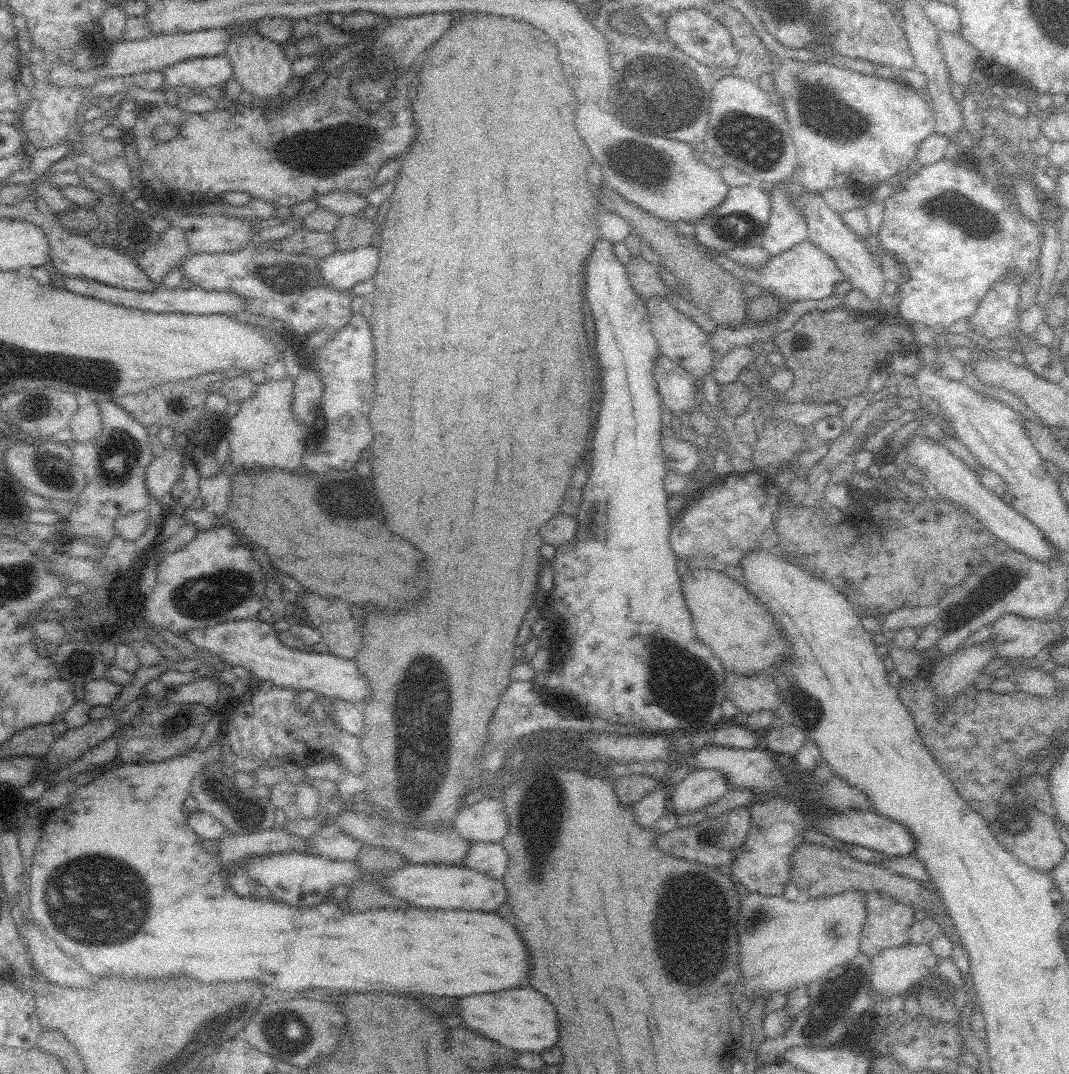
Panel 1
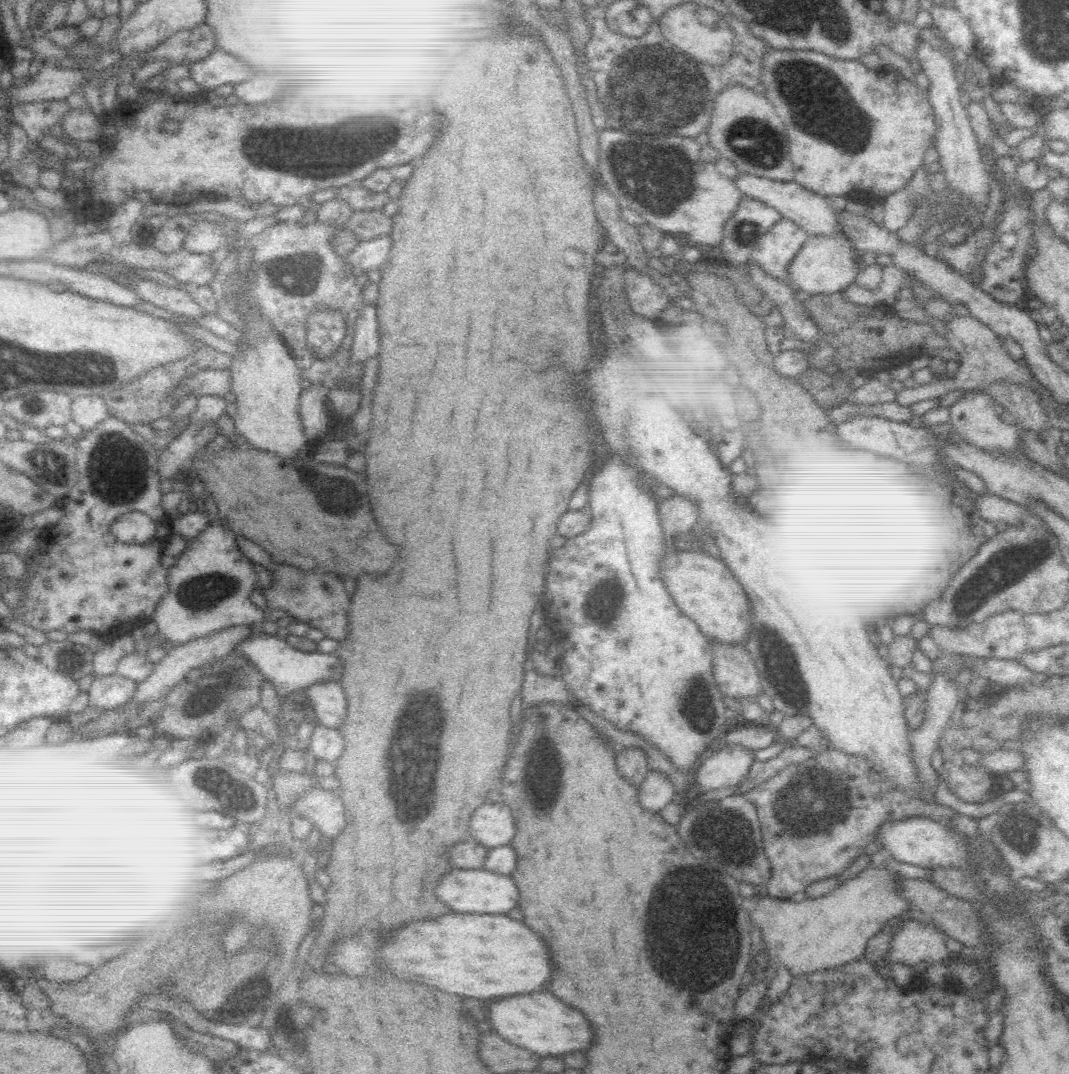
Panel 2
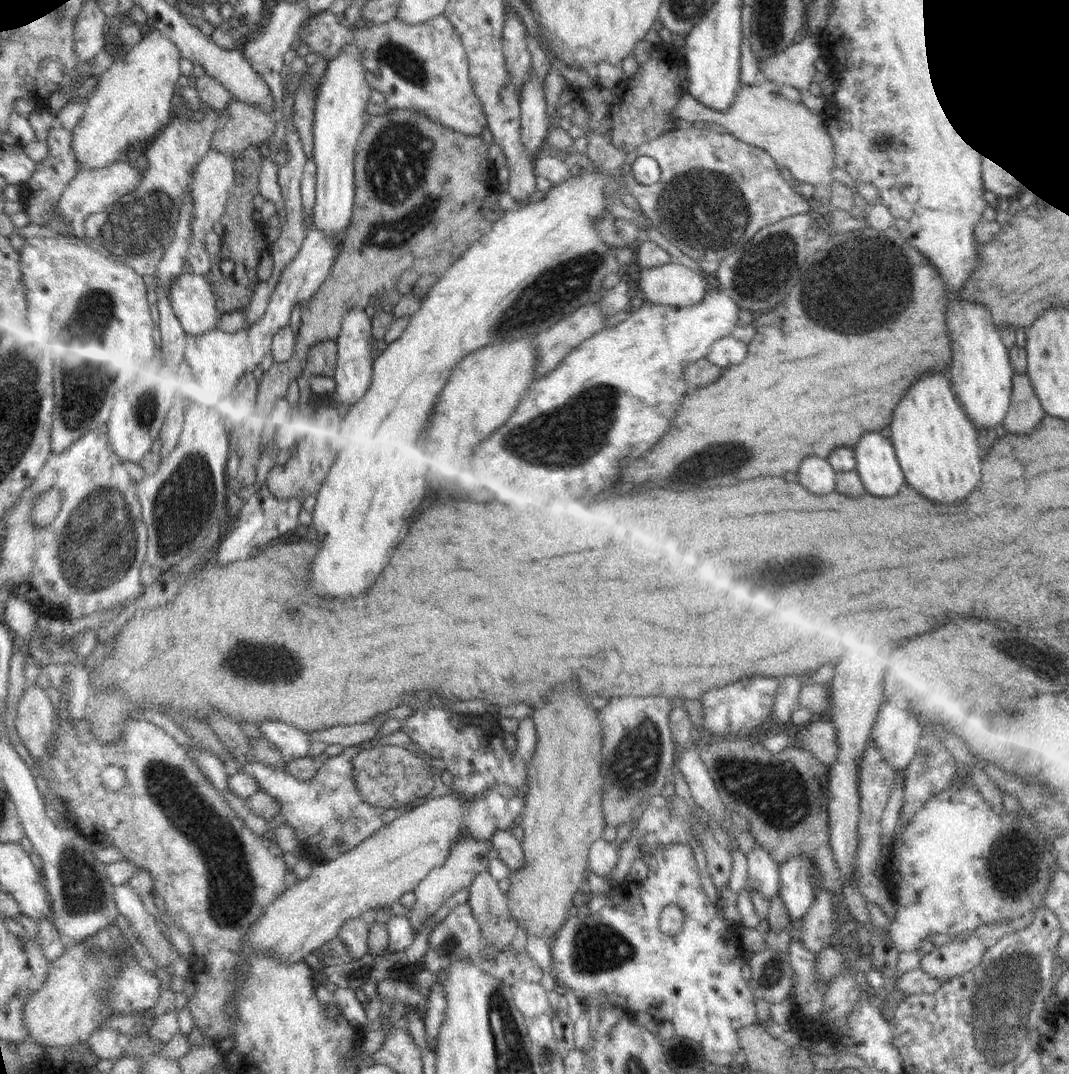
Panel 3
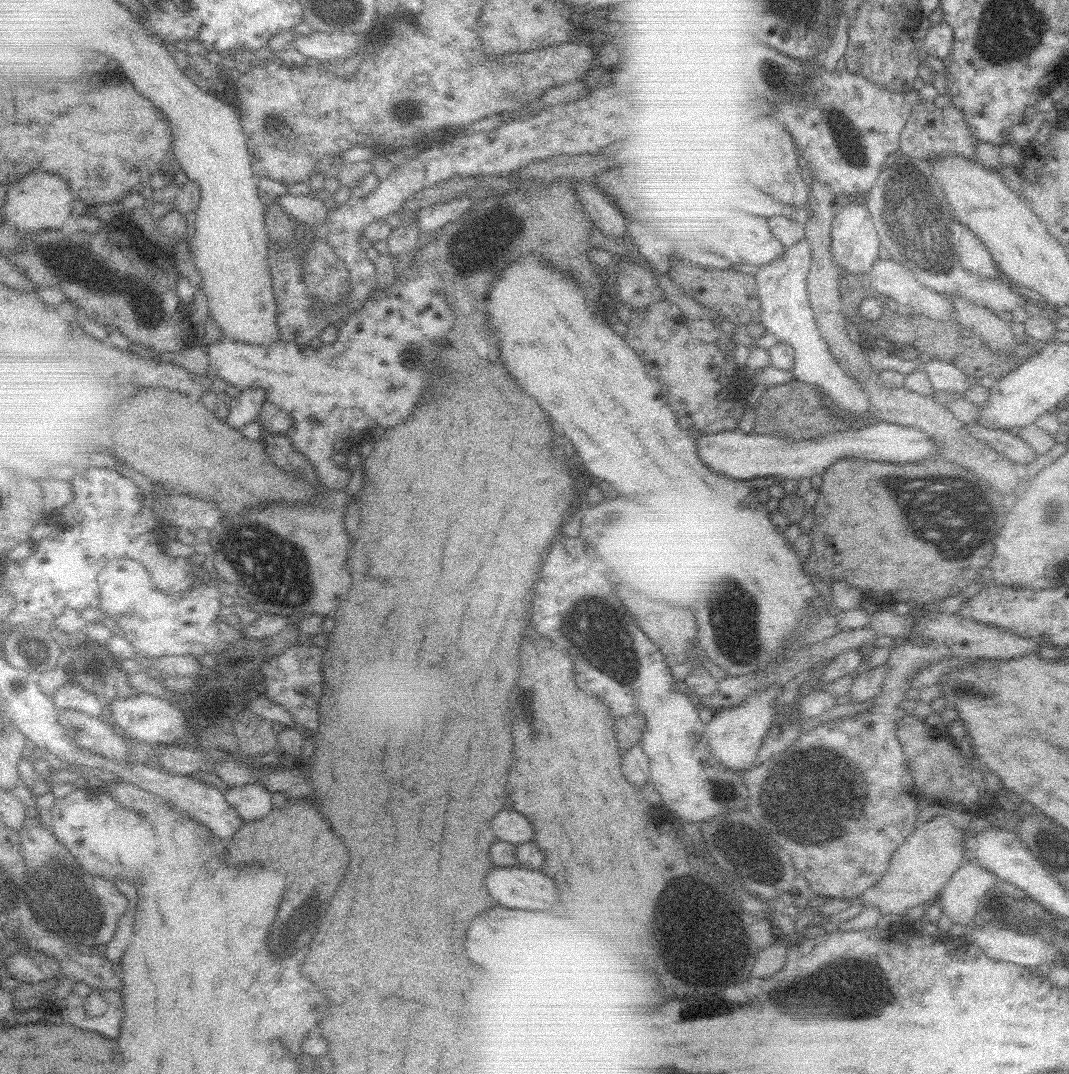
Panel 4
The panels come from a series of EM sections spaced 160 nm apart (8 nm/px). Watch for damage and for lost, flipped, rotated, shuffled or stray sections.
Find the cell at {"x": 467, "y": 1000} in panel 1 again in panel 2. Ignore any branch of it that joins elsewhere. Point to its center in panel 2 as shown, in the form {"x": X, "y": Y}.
{"x": 537, "y": 1022}

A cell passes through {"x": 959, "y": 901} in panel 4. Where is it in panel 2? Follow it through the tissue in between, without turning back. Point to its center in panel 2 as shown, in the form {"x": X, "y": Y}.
{"x": 916, "y": 944}

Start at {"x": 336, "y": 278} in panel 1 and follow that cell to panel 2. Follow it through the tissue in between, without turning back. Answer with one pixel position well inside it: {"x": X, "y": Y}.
{"x": 370, "y": 255}

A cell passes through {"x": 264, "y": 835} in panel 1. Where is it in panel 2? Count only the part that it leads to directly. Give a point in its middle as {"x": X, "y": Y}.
{"x": 209, "y": 845}

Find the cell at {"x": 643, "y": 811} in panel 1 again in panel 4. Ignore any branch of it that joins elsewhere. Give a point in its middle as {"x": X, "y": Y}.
{"x": 636, "y": 769}

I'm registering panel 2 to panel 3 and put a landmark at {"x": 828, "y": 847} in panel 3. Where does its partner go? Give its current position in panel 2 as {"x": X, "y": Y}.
{"x": 158, "y": 733}

